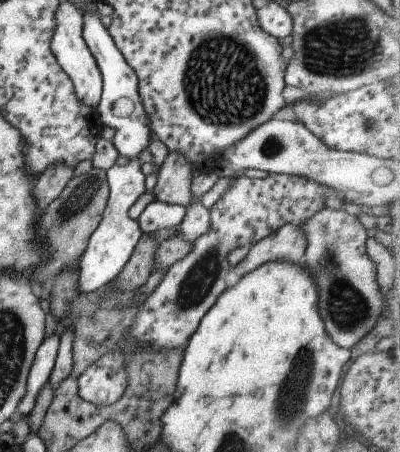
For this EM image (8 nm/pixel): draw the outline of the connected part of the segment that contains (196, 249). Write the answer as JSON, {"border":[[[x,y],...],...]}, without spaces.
{"border":[[[268,173],[264,179],[250,179],[242,175],[231,177],[228,189],[208,209],[210,229],[194,239],[188,255],[168,267],[164,279],[138,307],[132,323],[116,341],[116,345],[86,367],[77,380],[77,395],[92,405],[112,405],[127,386],[124,365],[130,353],[136,349],[180,349],[184,341],[192,336],[202,315],[215,305],[218,297],[227,289],[226,275],[230,273],[231,267],[226,261],[226,255],[232,249],[245,245],[250,247],[284,224],[296,224],[312,217],[324,207],[324,199],[330,195],[332,193],[328,187],[296,175]]]}

